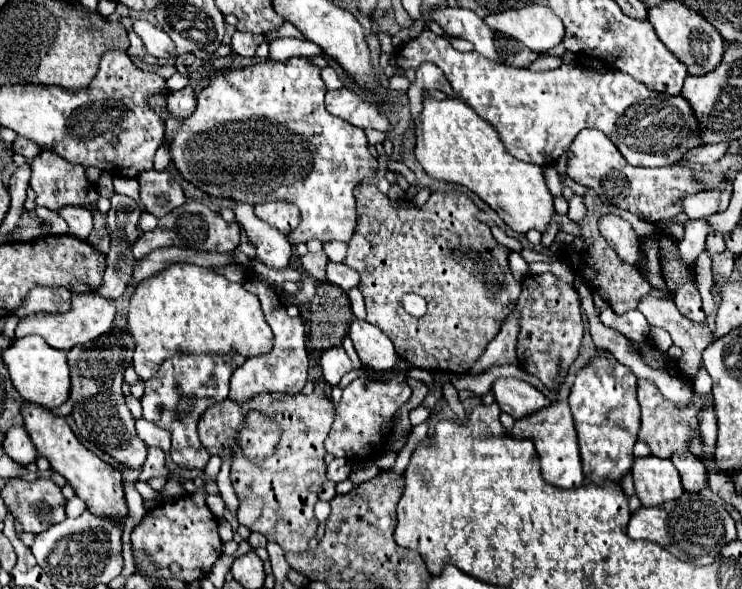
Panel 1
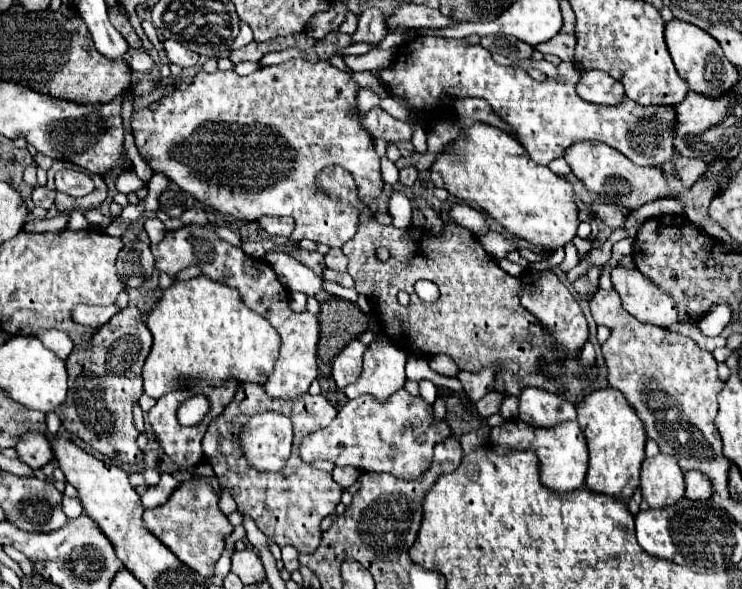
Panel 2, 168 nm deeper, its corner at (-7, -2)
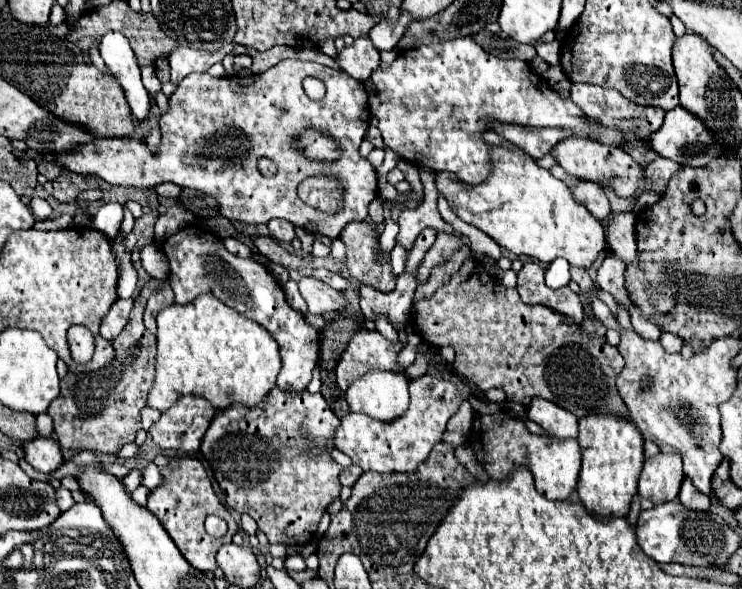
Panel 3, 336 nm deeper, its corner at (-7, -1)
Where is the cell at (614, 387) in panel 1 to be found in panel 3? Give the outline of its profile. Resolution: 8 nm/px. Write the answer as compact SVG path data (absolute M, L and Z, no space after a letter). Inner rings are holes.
M612 413L582 417L578 425L578 441L582 451L582 469L578 479L580 501L590 513L626 517L630 501L636 495L638 475L644 463L644 437L640 437L636 423Z

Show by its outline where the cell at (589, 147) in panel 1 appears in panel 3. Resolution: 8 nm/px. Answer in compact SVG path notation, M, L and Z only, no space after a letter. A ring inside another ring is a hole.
M584 137L564 139L552 149L552 155L558 161L558 165L564 167L566 173L570 173L582 181L598 183L600 187L610 187L622 199L634 199L636 191L638 191L638 183L644 179L644 169L626 151L602 145L592 139L584 139Z

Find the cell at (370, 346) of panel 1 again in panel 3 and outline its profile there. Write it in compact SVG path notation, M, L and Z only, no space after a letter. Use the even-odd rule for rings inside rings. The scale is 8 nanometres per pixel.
M370 369L350 385L346 401L352 411L364 411L378 421L392 421L408 409L408 379L404 373Z

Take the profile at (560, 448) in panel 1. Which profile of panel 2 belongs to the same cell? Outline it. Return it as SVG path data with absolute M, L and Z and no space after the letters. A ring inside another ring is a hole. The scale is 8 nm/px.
M522 420L504 422L490 430L490 446L496 454L504 454L510 450L532 450L540 462L540 482L554 492L572 492L584 486L586 468L588 468L588 450L586 440L580 426L576 422L562 422L554 428L534 428L524 424Z

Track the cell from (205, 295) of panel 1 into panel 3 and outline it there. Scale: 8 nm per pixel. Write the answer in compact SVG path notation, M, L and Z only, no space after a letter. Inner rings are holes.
M202 293L192 305L174 303L162 309L156 321L158 355L154 385L148 391L150 407L164 411L180 395L200 395L216 405L218 411L232 403L252 407L276 385L276 375L282 367L276 339L212 293Z

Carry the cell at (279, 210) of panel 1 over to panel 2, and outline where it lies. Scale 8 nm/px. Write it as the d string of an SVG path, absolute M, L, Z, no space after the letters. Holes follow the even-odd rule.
M264 216L258 222L270 236L290 236L294 230L294 220L284 216Z

